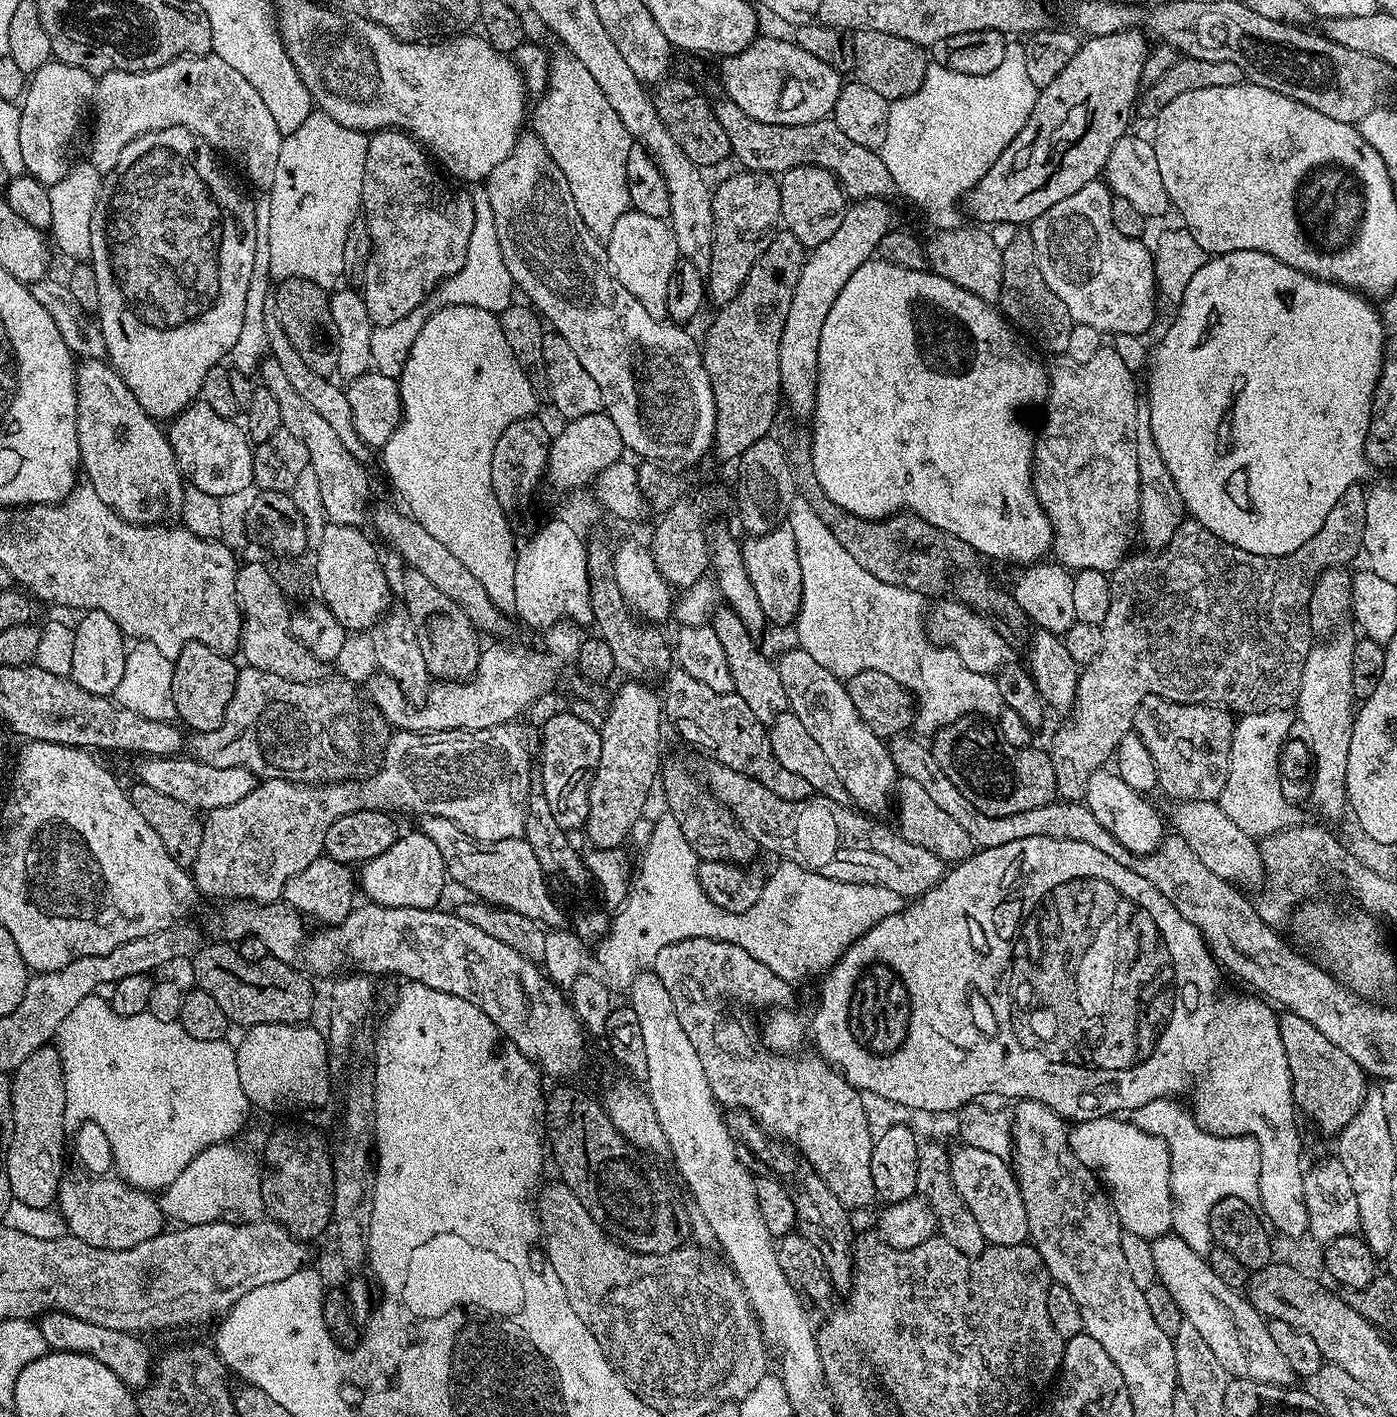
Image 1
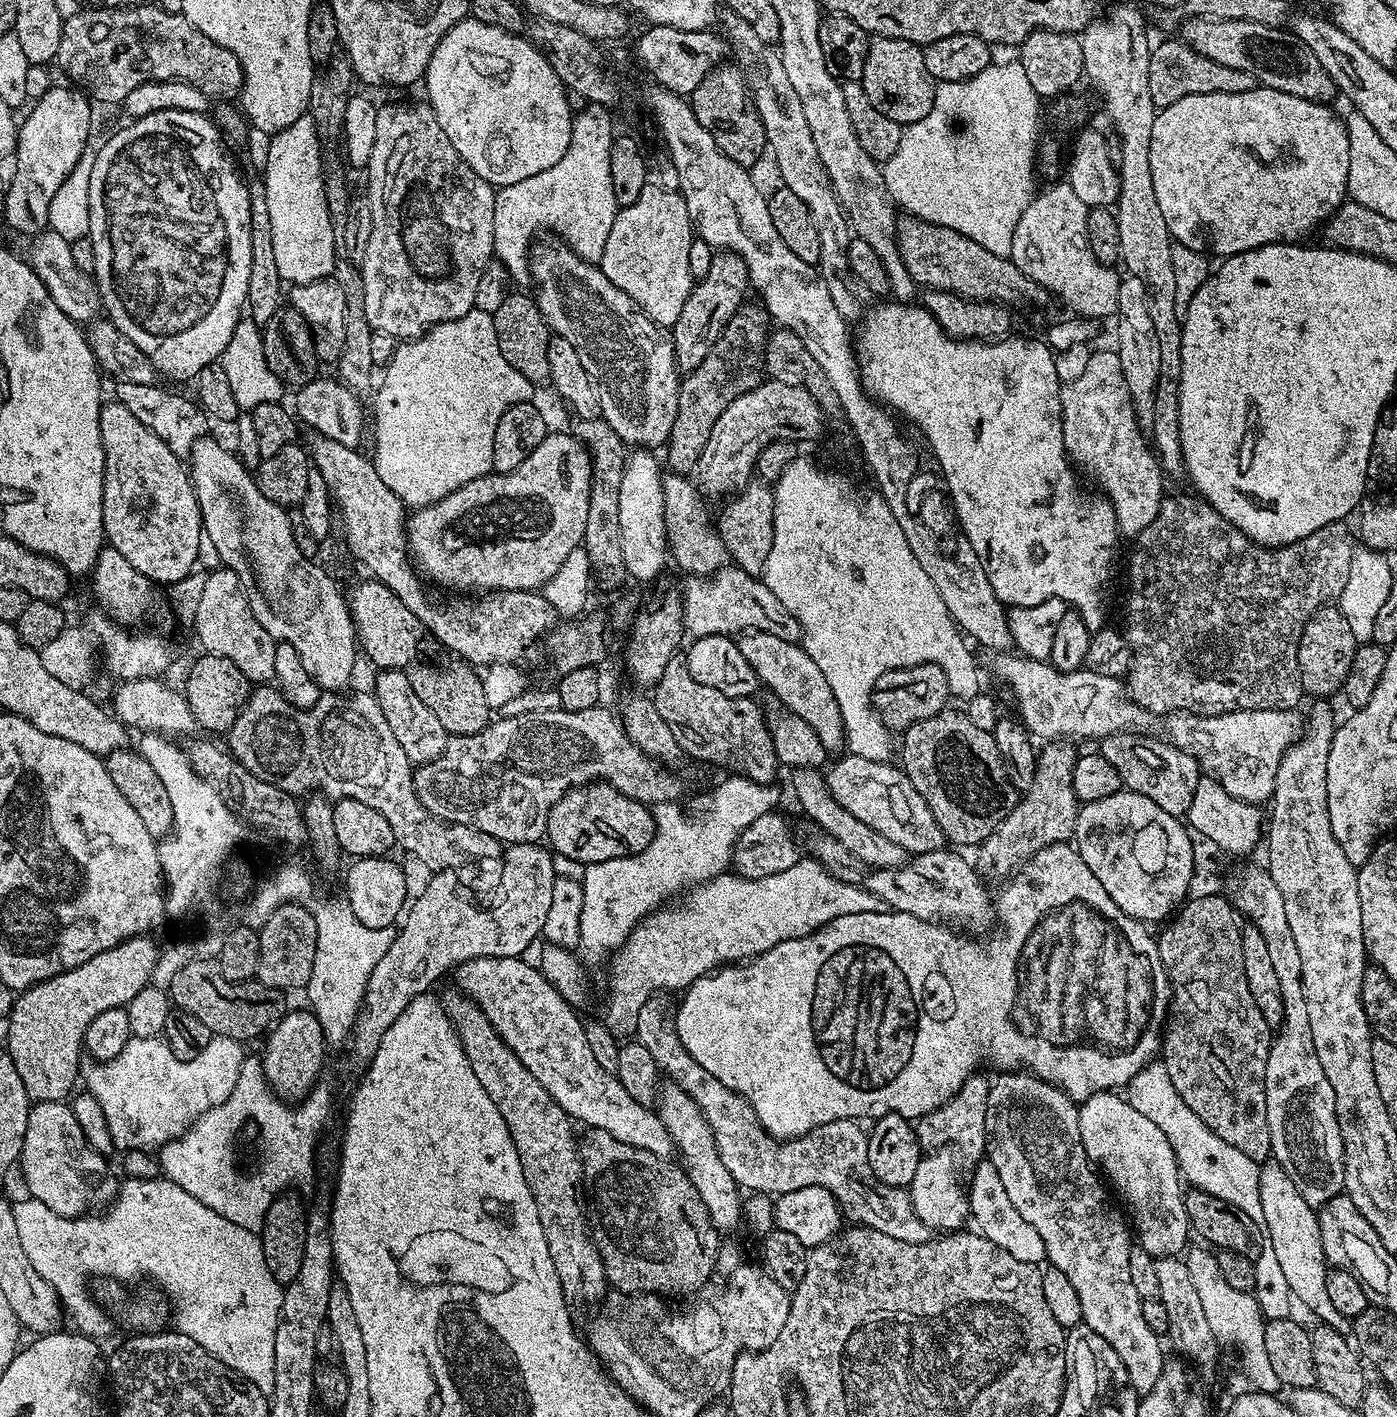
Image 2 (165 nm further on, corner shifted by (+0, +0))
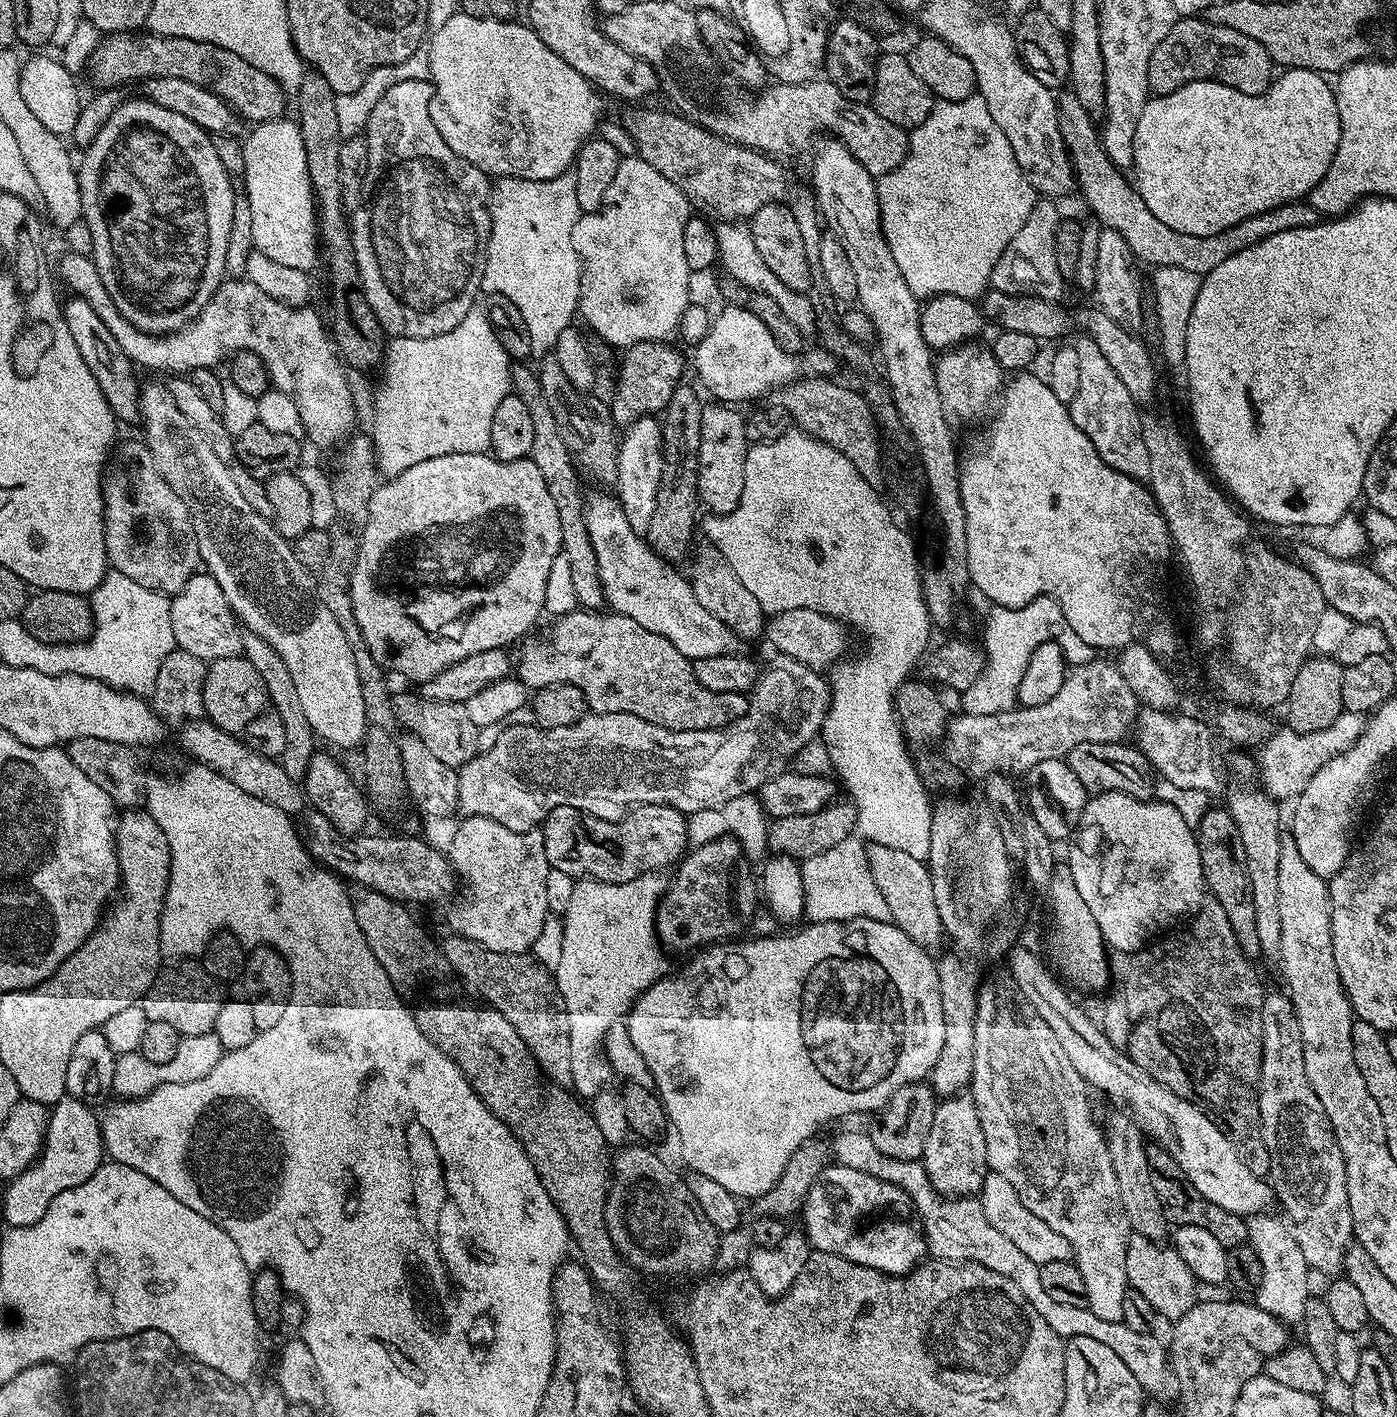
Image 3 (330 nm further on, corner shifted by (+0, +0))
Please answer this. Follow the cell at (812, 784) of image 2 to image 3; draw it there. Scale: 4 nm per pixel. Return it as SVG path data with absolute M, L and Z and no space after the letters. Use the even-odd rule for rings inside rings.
M872 842L867 845L866 855L870 874L874 878L874 886L886 898L886 906L890 906L891 923L897 924L914 942L923 948L936 950L940 939L945 939L943 922L940 921L938 907L935 905L934 886L929 865L925 861L914 858L907 847L895 848L892 842Z

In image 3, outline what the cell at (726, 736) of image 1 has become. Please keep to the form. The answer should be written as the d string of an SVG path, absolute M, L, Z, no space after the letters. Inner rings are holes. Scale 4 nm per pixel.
M577 610L555 617L551 621L552 629L537 640L529 639L529 644L521 650L520 657L517 660L515 657L515 678L529 690L547 688L550 684L578 686L593 713L629 712L638 718L646 718L646 722L654 722L654 726L675 732L727 728L749 715L750 700L745 693L706 690L706 686L698 682L693 661L687 660L678 646L674 646L674 642L670 642L662 634L654 634L638 626L638 622L634 622L634 618L629 616L603 614L600 610Z

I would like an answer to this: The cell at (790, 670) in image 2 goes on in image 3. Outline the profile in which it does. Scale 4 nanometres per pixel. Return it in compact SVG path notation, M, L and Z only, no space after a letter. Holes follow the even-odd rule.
M596 496L587 501L584 509L586 529L597 555L597 568L604 587L605 601L615 613L634 618L638 626L654 634L662 634L683 656L690 661L715 656L731 656L741 651L741 637L731 626L714 618L710 610L702 607L702 602L694 594L691 583L674 572L660 559L656 549L642 539L626 522L624 509L617 499ZM641 540L641 541L640 541Z

